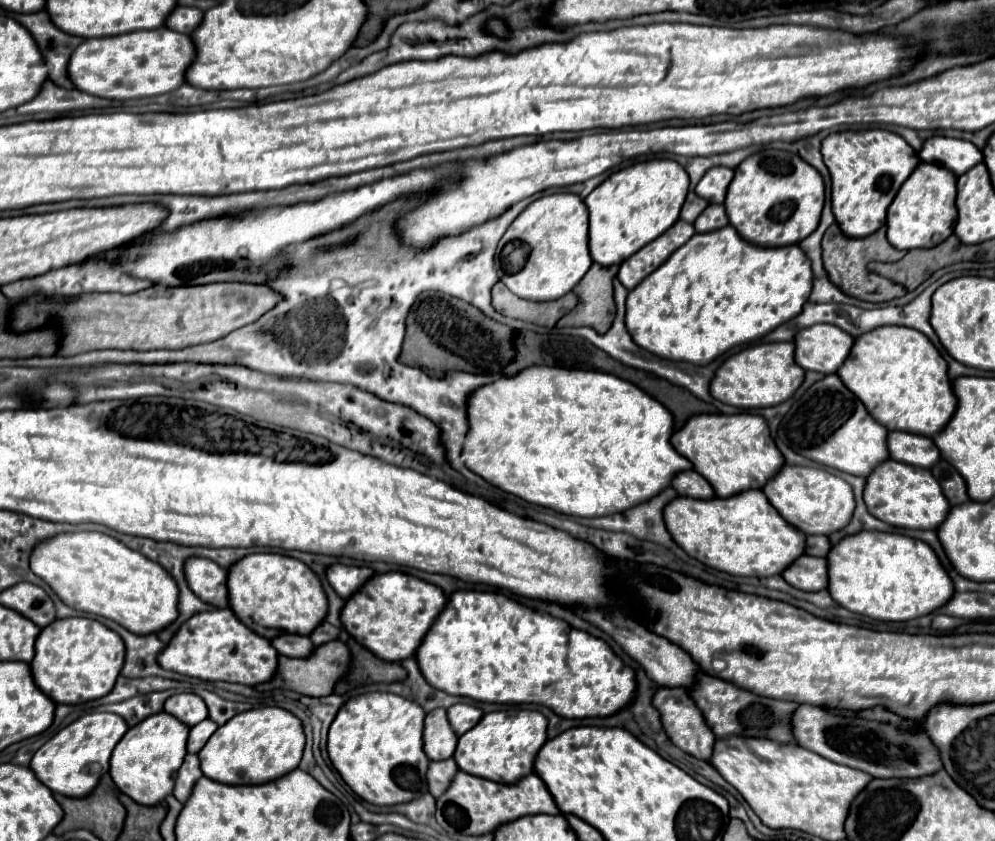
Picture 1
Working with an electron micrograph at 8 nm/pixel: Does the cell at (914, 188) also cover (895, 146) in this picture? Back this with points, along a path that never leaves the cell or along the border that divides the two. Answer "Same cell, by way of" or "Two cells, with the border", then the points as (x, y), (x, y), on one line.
Two cells, with the border (886, 225), (889, 205), (891, 205), (900, 188), (907, 182), (907, 179), (913, 174), (913, 171), (919, 166), (921, 161)

